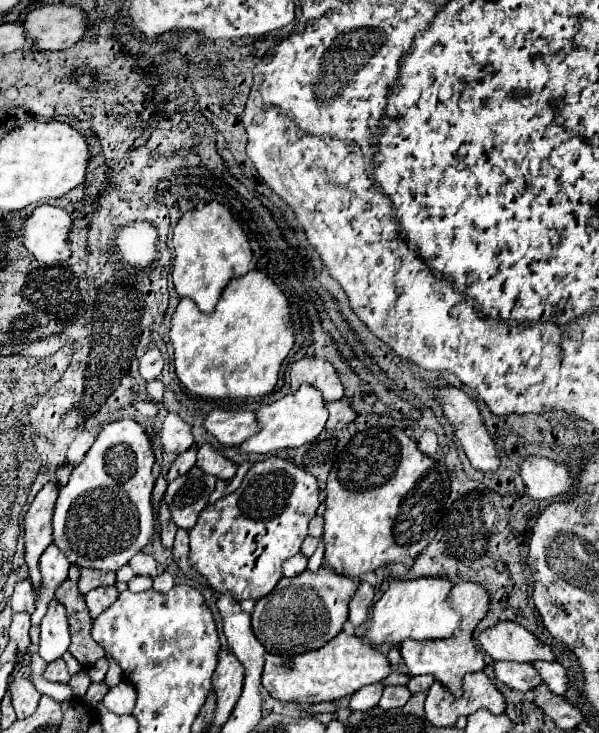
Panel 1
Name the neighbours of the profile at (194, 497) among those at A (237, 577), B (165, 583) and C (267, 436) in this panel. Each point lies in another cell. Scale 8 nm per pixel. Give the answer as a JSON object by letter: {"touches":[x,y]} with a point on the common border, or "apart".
{"A":{"touches":[197,518]},"B":"apart","C":"apart"}

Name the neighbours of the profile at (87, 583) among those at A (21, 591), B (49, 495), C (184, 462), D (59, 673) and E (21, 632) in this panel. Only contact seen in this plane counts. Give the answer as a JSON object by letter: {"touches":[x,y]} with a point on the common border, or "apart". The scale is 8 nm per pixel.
{"A":"apart","B":"apart","C":"apart","D":"apart","E":"apart"}

